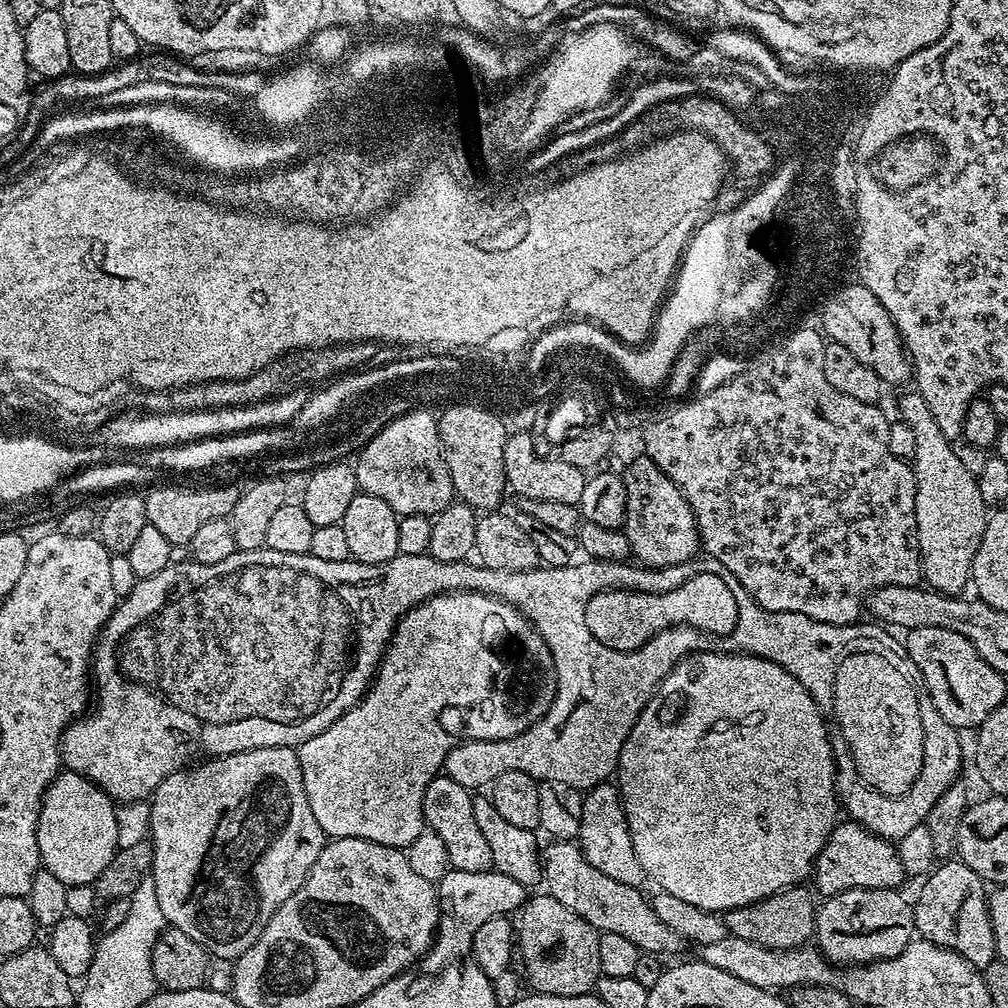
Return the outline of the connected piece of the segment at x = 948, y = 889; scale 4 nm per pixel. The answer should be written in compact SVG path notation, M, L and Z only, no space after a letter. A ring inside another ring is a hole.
M959 858L944 863L948 862L949 864L944 864L941 868L933 867L928 872L923 881L925 884L920 888L920 897L914 900L916 930L923 939L957 952L966 962L982 970L991 960L997 959L994 930L988 913L986 884Z

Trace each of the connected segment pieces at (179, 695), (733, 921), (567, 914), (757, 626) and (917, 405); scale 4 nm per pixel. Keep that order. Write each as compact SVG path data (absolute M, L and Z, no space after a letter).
M262 547L249 552L237 551L230 554L230 558L222 558L222 562L213 564L197 564L187 562L182 564L169 564L168 567L158 570L158 574L137 579L136 585L130 590L128 596L123 597L116 605L116 611L104 624L108 636L100 636L96 641L94 655L100 660L100 673L94 677L94 707L87 714L81 715L72 721L64 730L64 737L60 739L60 758L63 767L69 772L80 772L90 782L97 784L104 793L112 797L113 801L125 802L143 800L151 797L153 790L158 787L171 772L185 767L195 756L199 758L215 758L229 756L235 752L245 752L255 748L296 748L305 744L310 738L322 734L342 714L346 714L359 702L364 693L368 691L375 675L380 667L380 659L384 657L384 650L388 647L388 641L396 630L396 624L410 609L426 602L432 596L438 596L441 592L485 592L488 596L497 596L507 604L512 604L524 615L538 630L538 634L544 639L544 645L552 655L552 669L556 672L556 691L552 696L552 704L548 712L538 722L534 722L524 732L514 738L505 740L466 740L448 751L444 759L443 775L454 778L458 786L466 786L469 790L480 790L483 786L491 785L502 774L510 770L522 770L530 774L536 781L549 780L550 782L566 782L566 786L574 786L581 790L594 788L598 784L605 783L608 776L617 771L620 762L620 751L630 734L630 730L639 720L646 702L652 697L653 692L663 680L666 674L680 660L685 660L696 651L700 640L704 636L696 636L696 632L688 632L688 628L679 628L676 632L668 632L668 636L660 636L660 640L652 640L640 656L616 656L616 646L607 644L603 639L592 640L588 636L588 628L584 628L585 603L592 592L600 592L613 588L615 585L625 584L631 588L641 590L671 590L684 588L684 583L690 577L691 571L702 572L708 569L710 572L718 572L725 575L725 570L718 561L711 558L693 558L686 564L678 566L666 566L665 568L646 568L637 566L632 562L618 560L593 560L581 559L566 566L550 568L537 566L530 570L515 572L514 570L490 570L479 562L438 562L438 558L427 554L396 555L381 564L363 564L351 558L342 562L326 562L322 558L309 556L307 552L302 554L282 554L282 550L274 550L270 547Z
M804 886L785 888L758 902L731 908L723 913L722 919L732 936L754 942L755 945L780 951L803 947L815 933L818 911L816 901L812 898L813 893L809 892Z
M547 894L529 895L522 907L514 913L514 940L518 945L518 960L524 963L523 975L533 993L545 996L587 996L595 989L596 979L602 975L598 962L598 942L600 933L578 918L574 910L566 910L558 898Z
M745 594L740 600L740 604L744 604L744 608L740 608L740 632L736 632L736 640L728 640L728 644L724 644L724 652L743 652L750 656L761 656L770 662L774 662L778 666L786 669L794 678L798 680L800 685L817 698L823 697L826 692L826 676L824 680L824 671L828 668L828 656L839 657L841 655L840 648L843 650L852 650L857 647L859 640L868 640L867 647L872 650L886 652L890 656L898 658L898 666L902 670L902 674L906 674L906 678L912 683L916 689L916 697L918 698L918 714L922 714L922 730L924 731L924 749L922 750L922 770L918 774L918 778L914 782L914 786L910 786L910 790L905 796L883 796L877 792L873 792L862 783L855 771L844 770L837 771L834 781L838 793L839 803L848 811L847 815L855 820L857 824L864 825L866 831L872 833L873 836L881 836L884 840L893 842L900 841L904 835L909 834L910 830L923 825L930 814L931 807L934 806L938 798L952 784L957 783L958 776L956 771L960 768L960 736L961 733L957 729L951 728L949 724L942 718L942 714L938 714L936 707L932 705L932 699L928 693L928 688L924 685L922 674L918 670L918 666L914 666L914 662L910 659L907 651L902 650L902 644L899 639L895 640L891 636L893 633L887 627L881 626L876 622L857 622L855 624L823 624L814 618L806 618L806 614L794 614L793 612L771 612L770 615L764 616L764 608L754 602L754 598L750 598L750 594Z
M909 390L900 400L899 419L914 430L917 447L914 471L916 473L916 525L920 547L922 580L933 592L959 596L970 584L974 554L982 542L990 510L978 494L976 477L962 466L953 441L942 434L930 406L922 402L920 393Z

